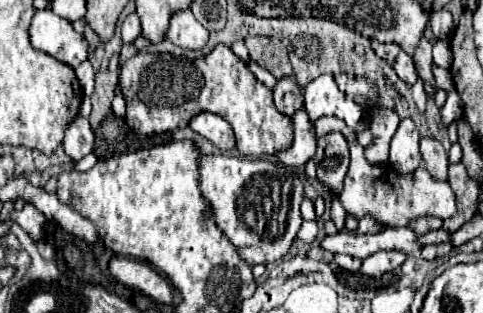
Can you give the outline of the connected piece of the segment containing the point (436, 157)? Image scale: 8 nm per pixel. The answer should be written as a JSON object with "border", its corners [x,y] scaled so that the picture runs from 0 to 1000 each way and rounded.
{"border":[[[874,438],[870,482],[874,482],[882,546],[903,578],[923,578],[928,572],[928,495],[923,495],[915,457],[894,438]]]}

